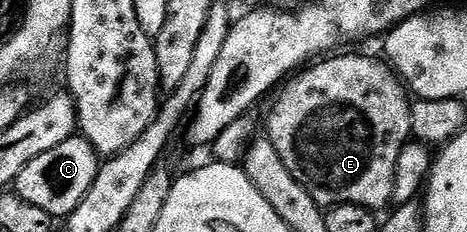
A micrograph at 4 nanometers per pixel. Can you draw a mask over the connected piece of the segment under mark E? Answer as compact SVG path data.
M337 56L302 68L276 94L277 102L269 113L267 138L278 151L284 167L317 205L362 205L364 209L380 211L393 201L395 163L399 163L399 151L411 140L411 97L401 78L384 60Z

